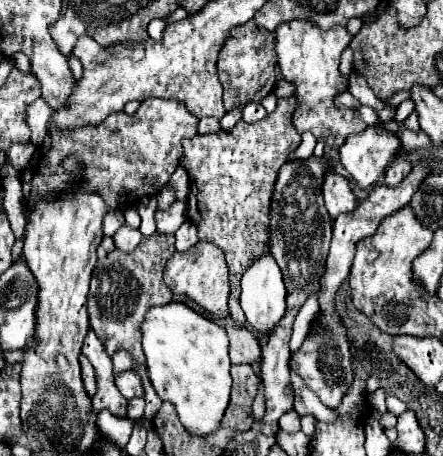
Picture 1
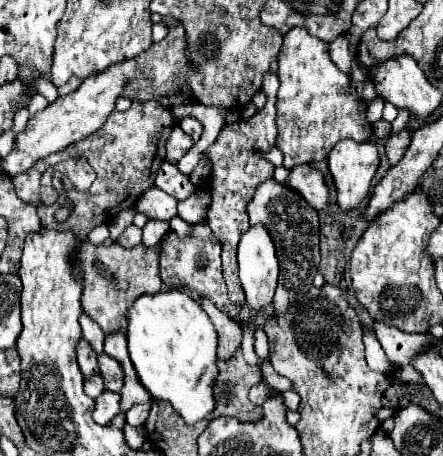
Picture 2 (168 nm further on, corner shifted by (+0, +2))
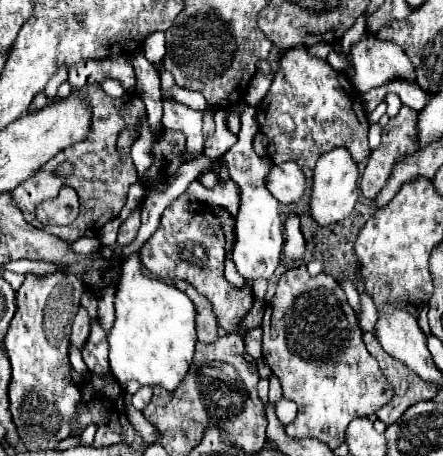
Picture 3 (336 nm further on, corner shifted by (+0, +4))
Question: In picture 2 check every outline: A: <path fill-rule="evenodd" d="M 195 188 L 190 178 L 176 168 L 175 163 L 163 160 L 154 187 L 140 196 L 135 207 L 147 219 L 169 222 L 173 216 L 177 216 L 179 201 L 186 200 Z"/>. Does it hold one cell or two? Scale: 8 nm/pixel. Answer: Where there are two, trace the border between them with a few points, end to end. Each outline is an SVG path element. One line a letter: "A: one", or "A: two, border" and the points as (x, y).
A: two, border (155, 186), (167, 193), (179, 200)

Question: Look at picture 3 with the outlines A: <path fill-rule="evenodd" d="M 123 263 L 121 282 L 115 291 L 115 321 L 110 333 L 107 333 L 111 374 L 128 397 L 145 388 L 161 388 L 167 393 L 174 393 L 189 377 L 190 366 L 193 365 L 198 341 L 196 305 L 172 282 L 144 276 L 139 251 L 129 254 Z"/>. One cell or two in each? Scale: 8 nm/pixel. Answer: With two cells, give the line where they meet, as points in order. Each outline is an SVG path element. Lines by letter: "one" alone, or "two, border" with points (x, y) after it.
A: one

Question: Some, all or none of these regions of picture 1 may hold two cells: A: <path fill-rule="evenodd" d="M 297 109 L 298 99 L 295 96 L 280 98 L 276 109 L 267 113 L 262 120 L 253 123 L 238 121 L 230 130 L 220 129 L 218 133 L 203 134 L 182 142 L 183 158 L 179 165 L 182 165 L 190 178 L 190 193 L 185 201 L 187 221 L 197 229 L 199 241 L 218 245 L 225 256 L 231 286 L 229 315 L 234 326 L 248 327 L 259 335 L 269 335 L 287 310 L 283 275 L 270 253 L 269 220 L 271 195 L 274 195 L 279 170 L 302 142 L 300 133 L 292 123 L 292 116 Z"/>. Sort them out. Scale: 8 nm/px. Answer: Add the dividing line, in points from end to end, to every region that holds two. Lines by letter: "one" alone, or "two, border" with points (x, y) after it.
A: two, border (269, 253), (261, 254), (243, 272), (240, 278), (238, 300), (248, 326)

